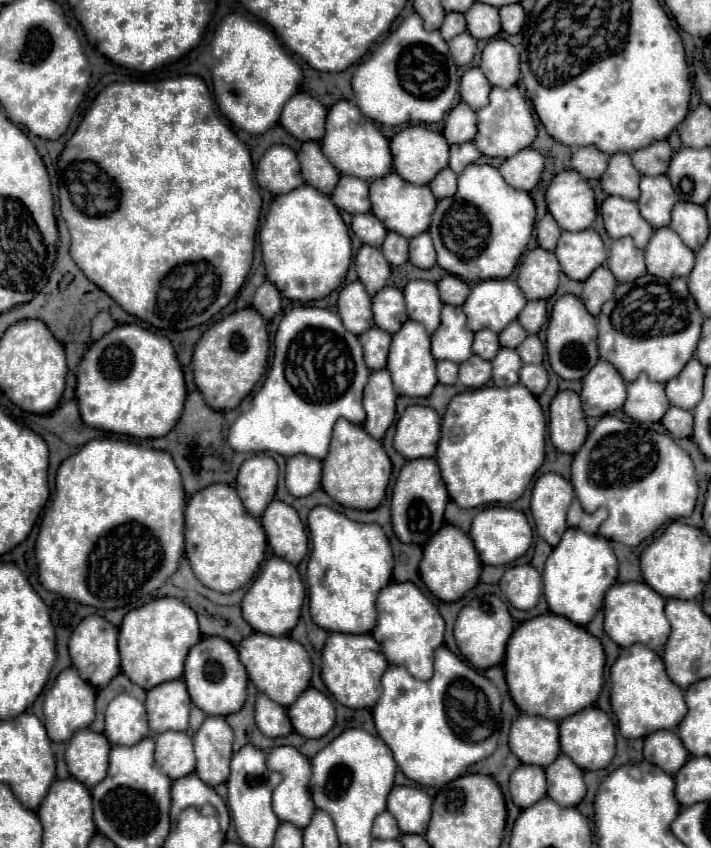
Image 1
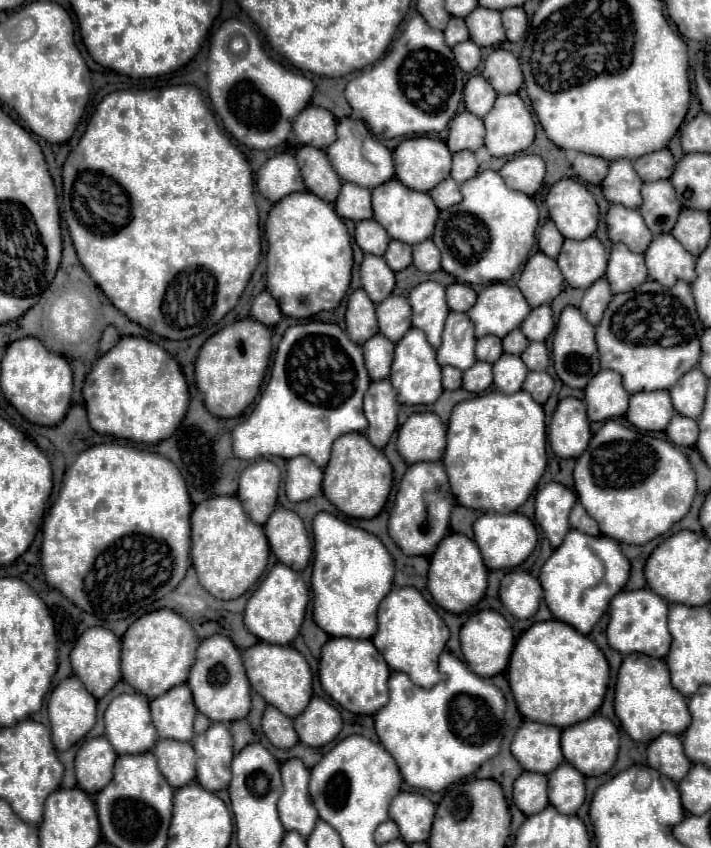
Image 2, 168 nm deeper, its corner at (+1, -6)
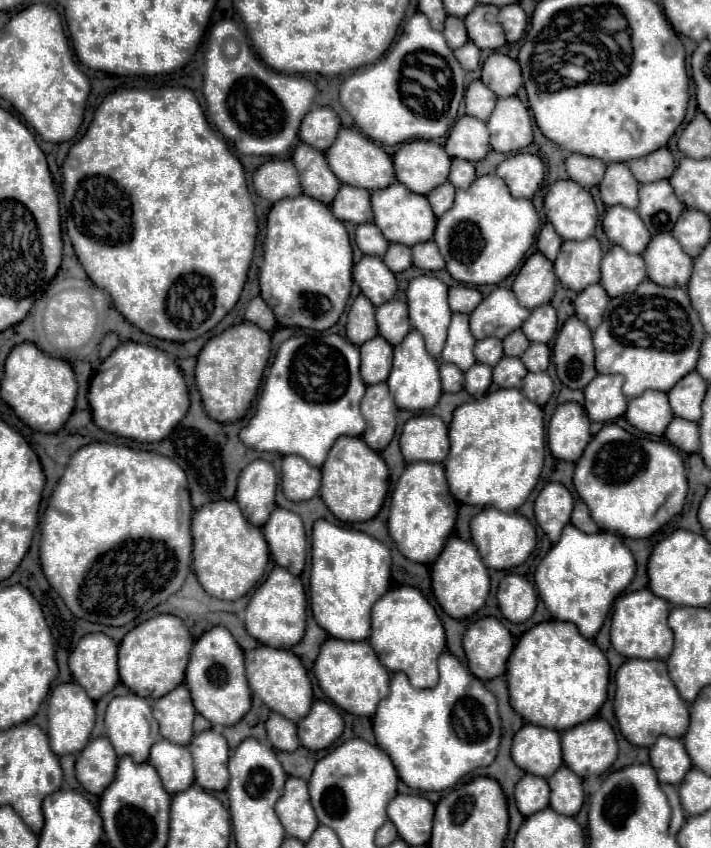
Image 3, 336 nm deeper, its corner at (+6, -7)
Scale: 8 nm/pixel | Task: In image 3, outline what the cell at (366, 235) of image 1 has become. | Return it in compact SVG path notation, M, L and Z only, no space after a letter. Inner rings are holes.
M371 222L357 226L355 242L363 254L371 254L371 256L385 256L385 250L389 248L389 242L381 234L381 230L377 230L377 226Z

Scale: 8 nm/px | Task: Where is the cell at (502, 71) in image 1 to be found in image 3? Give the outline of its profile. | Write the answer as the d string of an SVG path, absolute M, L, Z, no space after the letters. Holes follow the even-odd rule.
M495 52L483 64L481 82L485 82L499 98L515 96L519 86L523 84L521 68L519 68L517 60Z

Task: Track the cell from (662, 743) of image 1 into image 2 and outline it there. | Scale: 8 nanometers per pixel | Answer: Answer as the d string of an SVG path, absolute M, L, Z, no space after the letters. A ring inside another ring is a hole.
M662 733L658 739L654 739L648 745L648 765L676 783L682 781L690 769L690 761L682 749L682 739L670 733Z

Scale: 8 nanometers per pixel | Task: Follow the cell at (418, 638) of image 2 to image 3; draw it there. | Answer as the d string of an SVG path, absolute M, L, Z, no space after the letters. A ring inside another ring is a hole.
M413 586L391 588L373 604L373 630L369 644L377 650L381 664L389 672L405 672L415 688L433 688L439 680L437 658L445 650L445 630L435 608Z

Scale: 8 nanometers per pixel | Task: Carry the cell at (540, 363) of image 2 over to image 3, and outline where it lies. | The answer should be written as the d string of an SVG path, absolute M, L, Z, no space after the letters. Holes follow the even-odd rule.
M531 344L529 350L525 350L525 354L521 356L521 360L525 362L529 372L543 372L549 366L549 346L547 344Z

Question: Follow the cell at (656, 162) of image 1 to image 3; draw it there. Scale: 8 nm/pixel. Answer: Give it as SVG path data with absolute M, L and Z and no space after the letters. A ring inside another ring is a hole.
M667 148L655 150L653 154L645 158L637 158L629 162L629 168L637 182L647 184L647 182L657 182L663 178L669 178L675 172L675 160Z

